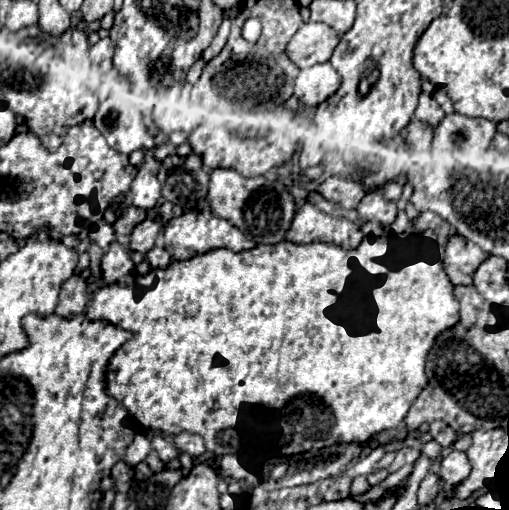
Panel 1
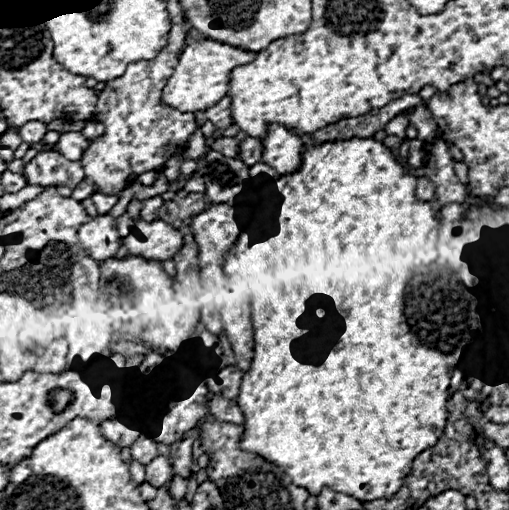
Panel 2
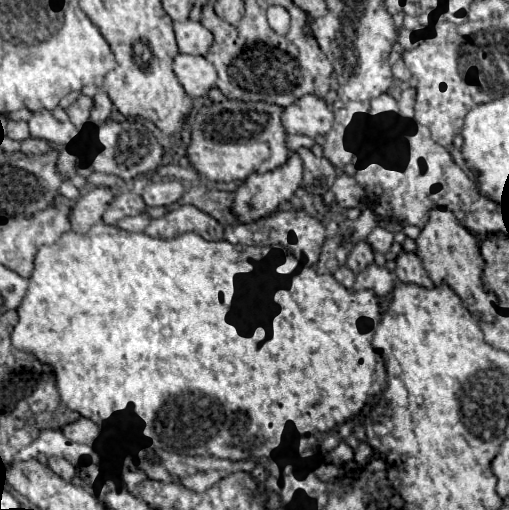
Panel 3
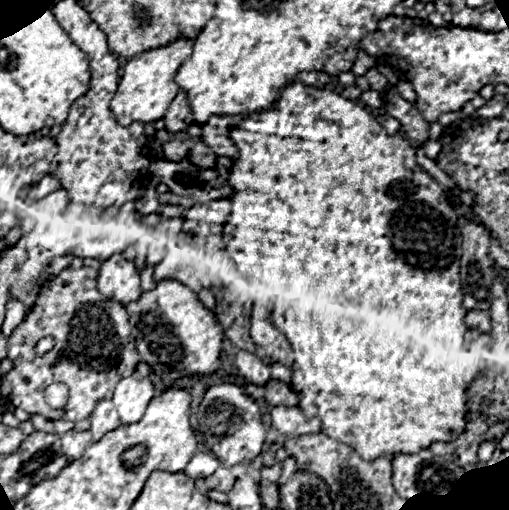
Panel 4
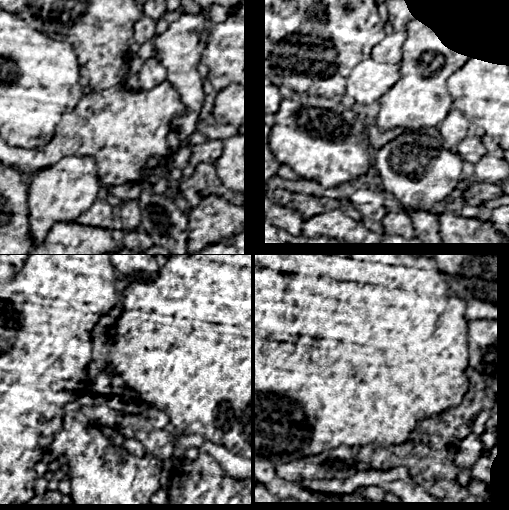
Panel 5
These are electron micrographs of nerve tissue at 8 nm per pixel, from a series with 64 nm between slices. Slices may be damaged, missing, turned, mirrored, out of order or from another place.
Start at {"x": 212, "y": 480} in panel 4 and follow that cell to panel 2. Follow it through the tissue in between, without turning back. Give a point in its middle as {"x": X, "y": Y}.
{"x": 144, "y": 448}

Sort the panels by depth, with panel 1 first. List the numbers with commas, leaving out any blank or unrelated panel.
1, 3, 4, 5, 2

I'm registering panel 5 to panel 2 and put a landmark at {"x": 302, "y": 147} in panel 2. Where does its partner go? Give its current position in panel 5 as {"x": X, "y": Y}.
{"x": 133, "y": 291}

